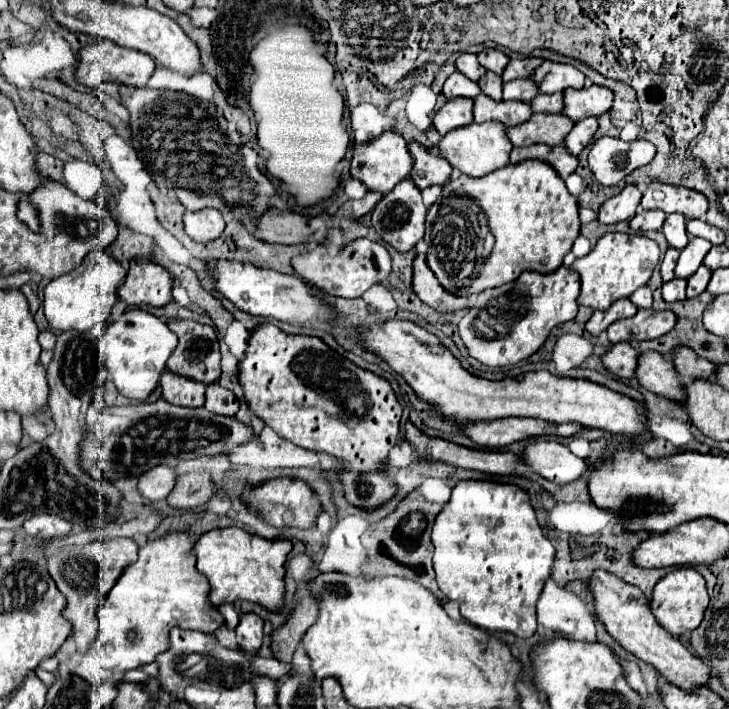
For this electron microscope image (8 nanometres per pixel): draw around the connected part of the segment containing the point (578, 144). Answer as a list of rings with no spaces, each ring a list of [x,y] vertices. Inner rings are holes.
[[[580,120],[564,138],[564,146],[568,148],[570,154],[578,156],[584,150],[584,146],[592,140],[596,130],[598,130],[598,120]]]

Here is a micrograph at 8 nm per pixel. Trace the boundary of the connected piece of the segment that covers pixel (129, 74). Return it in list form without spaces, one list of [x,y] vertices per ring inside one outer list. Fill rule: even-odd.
[[[94,38],[92,44],[80,48],[78,52],[78,64],[76,64],[76,80],[88,88],[100,88],[104,82],[116,82],[116,84],[126,84],[134,88],[144,88],[148,78],[154,72],[154,58],[144,56],[142,52],[134,52],[132,48],[122,48],[114,44],[112,40],[102,40]]]

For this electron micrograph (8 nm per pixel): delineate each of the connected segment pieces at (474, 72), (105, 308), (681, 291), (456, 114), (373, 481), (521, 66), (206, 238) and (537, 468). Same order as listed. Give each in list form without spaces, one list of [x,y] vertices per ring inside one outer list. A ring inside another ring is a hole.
[[[460,54],[458,60],[456,60],[456,70],[462,72],[472,82],[478,82],[486,74],[486,70],[478,64],[476,54]]]
[[[106,250],[88,252],[84,256],[84,262],[76,266],[72,272],[52,280],[44,288],[44,314],[52,330],[89,331],[96,326],[106,322],[110,316],[112,306],[116,304],[118,296],[116,290],[122,284],[126,276],[126,268],[118,264]]]
[[[674,278],[670,284],[664,284],[662,286],[662,298],[664,298],[664,302],[686,300],[686,280]]]
[[[448,100],[436,114],[432,120],[432,126],[436,128],[436,132],[440,136],[444,136],[446,132],[466,126],[472,122],[472,108],[474,102],[472,100]]]
[[[260,324],[248,342],[246,358],[240,366],[240,382],[252,412],[256,412],[256,416],[272,426],[274,432],[278,432],[284,440],[290,440],[304,450],[322,452],[342,460],[342,472],[338,480],[342,482],[346,500],[352,506],[374,512],[396,496],[396,482],[386,478],[386,460],[400,438],[402,406],[398,404],[390,384],[384,378],[354,366],[350,360],[332,352],[320,338],[292,336],[284,334],[272,324]]]
[[[542,58],[510,60],[504,74],[502,74],[502,82],[510,82],[510,80],[518,80],[518,78],[530,78],[540,64],[542,64]]]
[[[204,208],[198,212],[186,212],[184,214],[184,228],[190,238],[196,242],[210,242],[216,240],[224,232],[224,220],[222,214],[214,208]]]
[[[530,442],[520,452],[520,460],[530,466],[532,472],[556,484],[568,484],[588,470],[586,460],[574,456],[558,442]]]

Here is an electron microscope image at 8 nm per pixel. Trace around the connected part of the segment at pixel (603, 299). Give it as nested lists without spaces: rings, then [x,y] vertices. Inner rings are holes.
[[[604,234],[594,250],[586,254],[584,258],[578,258],[572,262],[570,270],[574,270],[580,276],[580,296],[578,304],[588,306],[592,310],[608,310],[612,302],[620,298],[628,298],[634,290],[640,286],[646,286],[654,266],[658,264],[660,250],[658,244],[646,236],[628,236],[628,234]]]

